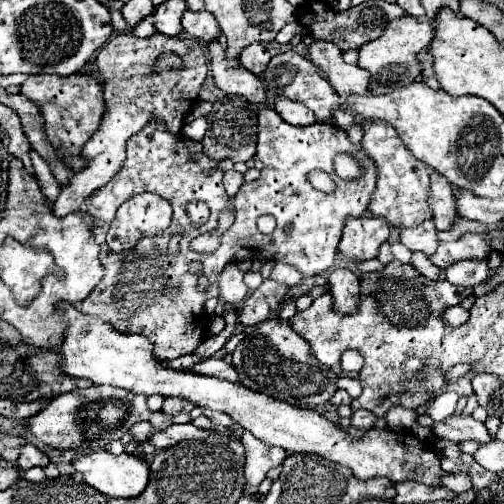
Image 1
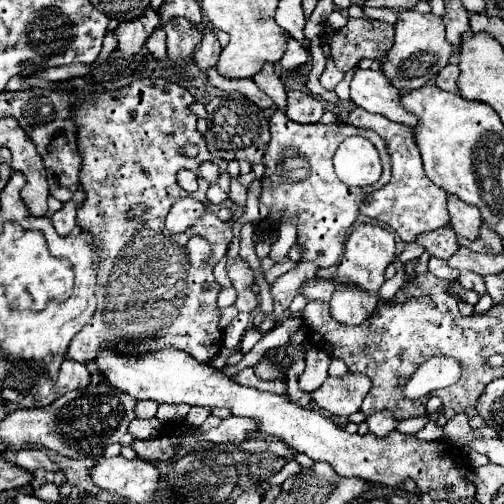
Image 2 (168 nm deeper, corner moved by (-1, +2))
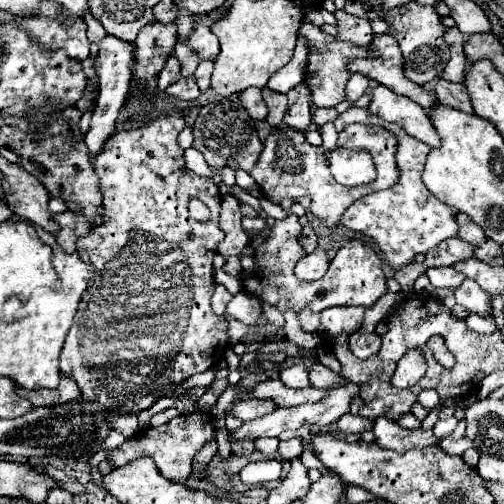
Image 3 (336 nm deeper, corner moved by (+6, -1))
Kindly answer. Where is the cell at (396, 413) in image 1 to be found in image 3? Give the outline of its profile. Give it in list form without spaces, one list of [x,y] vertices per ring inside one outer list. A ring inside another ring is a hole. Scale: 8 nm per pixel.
[[[424,389],[417,397],[417,401],[420,401],[426,409],[434,409],[438,403],[440,403],[440,397],[434,389]]]

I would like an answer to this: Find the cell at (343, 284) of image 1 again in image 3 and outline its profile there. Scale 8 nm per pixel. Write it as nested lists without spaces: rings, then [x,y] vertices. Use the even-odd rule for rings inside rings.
[[[330,307],[320,313],[320,333],[324,335],[352,335],[362,327],[364,307]]]

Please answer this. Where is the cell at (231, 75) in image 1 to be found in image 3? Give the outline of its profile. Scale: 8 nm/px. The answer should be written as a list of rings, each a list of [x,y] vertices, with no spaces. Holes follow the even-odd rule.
[[[246,89],[242,95],[240,95],[240,103],[244,105],[244,109],[248,111],[248,115],[252,115],[252,119],[256,121],[264,121],[266,115],[268,115],[268,109],[262,101],[262,93],[260,89]]]

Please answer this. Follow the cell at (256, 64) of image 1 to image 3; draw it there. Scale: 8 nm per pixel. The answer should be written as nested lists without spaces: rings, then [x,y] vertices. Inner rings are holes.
[[[268,87],[262,89],[262,95],[264,95],[264,101],[268,105],[268,117],[266,117],[268,125],[270,127],[280,127],[280,123],[284,119],[284,111],[286,111],[286,95],[270,91]]]

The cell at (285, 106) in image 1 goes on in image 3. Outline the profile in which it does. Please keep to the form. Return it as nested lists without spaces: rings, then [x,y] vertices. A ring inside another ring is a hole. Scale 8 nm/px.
[[[302,81],[298,87],[292,87],[286,97],[288,97],[288,109],[286,109],[284,123],[292,129],[304,131],[312,123],[308,87],[304,87],[304,81]]]

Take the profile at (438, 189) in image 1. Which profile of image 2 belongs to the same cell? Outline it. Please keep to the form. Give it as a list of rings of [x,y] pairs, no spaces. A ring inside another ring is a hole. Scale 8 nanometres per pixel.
[[[447,194],[447,206],[449,206],[449,218],[451,218],[449,226],[453,228],[453,232],[461,238],[475,240],[481,226],[479,208],[465,204],[455,194]]]

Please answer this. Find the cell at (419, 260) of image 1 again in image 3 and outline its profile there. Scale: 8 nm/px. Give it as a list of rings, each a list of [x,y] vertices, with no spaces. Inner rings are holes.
[[[434,267],[434,269],[428,269],[428,279],[434,287],[440,287],[440,289],[454,289],[454,287],[460,287],[460,283],[464,283],[464,275],[458,273],[454,267]]]

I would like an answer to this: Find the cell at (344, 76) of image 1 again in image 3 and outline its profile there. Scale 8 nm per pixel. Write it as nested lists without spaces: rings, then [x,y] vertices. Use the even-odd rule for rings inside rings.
[[[372,85],[368,91],[372,95],[372,103],[368,109],[374,115],[402,125],[412,137],[430,147],[440,147],[440,137],[436,135],[426,109],[422,109],[412,99],[390,91],[384,85]]]

